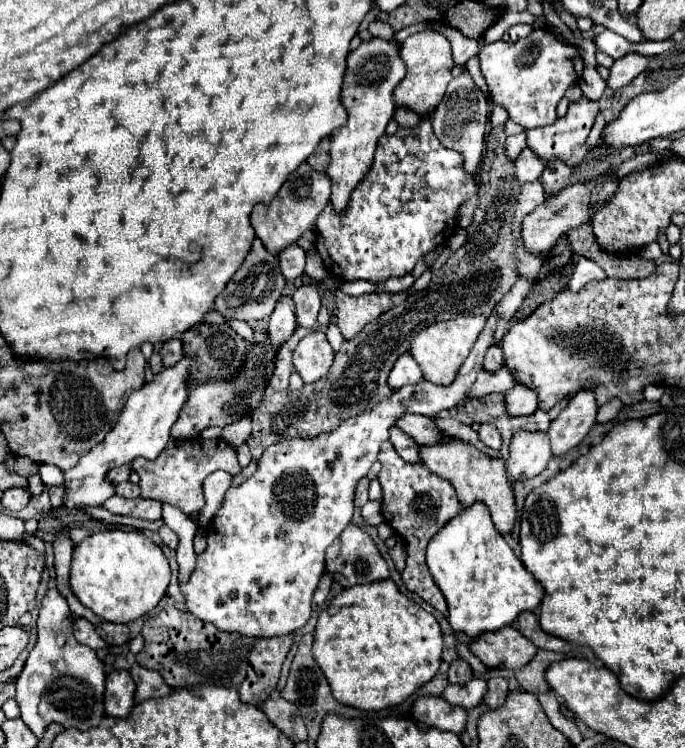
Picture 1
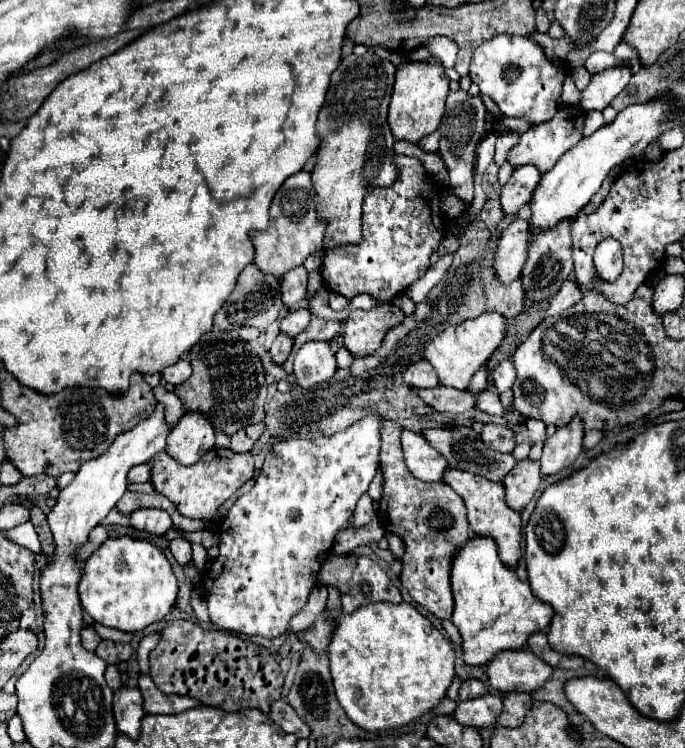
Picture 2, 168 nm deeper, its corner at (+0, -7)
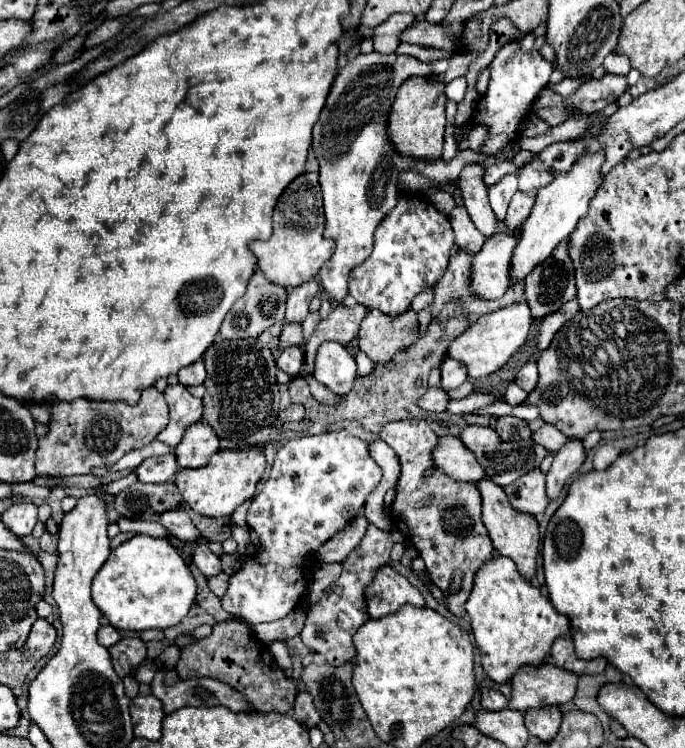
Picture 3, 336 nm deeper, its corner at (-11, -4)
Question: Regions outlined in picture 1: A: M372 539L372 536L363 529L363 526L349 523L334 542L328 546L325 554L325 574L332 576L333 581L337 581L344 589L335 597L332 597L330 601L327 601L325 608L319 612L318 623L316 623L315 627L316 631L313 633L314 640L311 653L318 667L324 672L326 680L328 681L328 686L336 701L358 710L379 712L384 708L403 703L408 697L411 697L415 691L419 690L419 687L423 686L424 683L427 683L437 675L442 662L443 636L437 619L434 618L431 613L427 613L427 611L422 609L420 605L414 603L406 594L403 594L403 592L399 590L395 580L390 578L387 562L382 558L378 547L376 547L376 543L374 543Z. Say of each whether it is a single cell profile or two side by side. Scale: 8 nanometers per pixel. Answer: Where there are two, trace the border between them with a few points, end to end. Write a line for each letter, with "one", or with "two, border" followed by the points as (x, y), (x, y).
A: two, border (389, 578), (381, 578), (369, 583), (358, 583), (344, 588)

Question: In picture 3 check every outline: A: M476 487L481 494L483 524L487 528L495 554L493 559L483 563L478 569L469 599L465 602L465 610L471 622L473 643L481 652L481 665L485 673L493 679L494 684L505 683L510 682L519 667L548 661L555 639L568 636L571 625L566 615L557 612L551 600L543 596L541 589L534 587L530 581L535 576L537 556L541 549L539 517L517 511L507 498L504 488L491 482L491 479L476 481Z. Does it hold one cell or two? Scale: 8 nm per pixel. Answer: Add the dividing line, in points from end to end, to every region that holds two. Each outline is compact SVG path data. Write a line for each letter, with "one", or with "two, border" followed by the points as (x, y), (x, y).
A: two, border (495, 553), (507, 556), (514, 563), (516, 569), (529, 580)

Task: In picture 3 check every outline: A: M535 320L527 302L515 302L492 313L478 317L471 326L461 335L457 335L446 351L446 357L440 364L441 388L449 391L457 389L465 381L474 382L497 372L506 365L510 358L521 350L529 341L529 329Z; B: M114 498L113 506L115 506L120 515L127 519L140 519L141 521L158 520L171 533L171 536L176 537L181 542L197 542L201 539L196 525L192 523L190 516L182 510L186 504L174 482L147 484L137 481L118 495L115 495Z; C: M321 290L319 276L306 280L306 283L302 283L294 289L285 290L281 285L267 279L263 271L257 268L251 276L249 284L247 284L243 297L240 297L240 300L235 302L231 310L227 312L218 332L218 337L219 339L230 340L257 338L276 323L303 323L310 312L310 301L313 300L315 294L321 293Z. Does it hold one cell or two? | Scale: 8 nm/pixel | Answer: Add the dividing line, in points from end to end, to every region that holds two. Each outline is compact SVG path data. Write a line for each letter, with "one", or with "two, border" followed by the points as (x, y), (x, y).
A: two, border (446, 357), (458, 360), (465, 367), (468, 379)
B: two, border (181, 510), (164, 510), (157, 517), (158, 519)
C: two, border (288, 290), (285, 306), (283, 322)

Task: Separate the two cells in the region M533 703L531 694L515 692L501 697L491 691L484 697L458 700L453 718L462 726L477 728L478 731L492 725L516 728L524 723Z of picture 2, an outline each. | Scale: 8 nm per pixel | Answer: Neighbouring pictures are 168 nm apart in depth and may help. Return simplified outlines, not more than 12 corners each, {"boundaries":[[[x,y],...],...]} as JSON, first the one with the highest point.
{"boundaries":[[[503,697],[458,700],[453,718],[481,731],[503,711]],[[531,694],[503,695],[497,726],[521,726],[533,703]]]}

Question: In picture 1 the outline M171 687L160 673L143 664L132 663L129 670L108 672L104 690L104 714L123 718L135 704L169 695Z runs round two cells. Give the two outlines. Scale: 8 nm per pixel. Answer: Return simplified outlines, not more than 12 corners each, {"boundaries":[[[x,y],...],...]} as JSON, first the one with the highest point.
{"boundaries":[[[132,663],[134,703],[169,695],[160,673]],[[129,670],[108,672],[104,714],[123,718],[134,707]]]}

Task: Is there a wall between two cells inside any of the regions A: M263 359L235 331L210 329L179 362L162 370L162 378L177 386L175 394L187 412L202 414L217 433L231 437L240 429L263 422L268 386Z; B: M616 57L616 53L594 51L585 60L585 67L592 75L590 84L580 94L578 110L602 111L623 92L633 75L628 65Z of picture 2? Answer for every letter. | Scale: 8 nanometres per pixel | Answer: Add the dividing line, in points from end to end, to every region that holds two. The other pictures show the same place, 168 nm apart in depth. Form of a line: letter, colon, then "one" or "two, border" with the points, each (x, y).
A: two, border (187, 355), (187, 360), (192, 370), (188, 379), (177, 387)
B: two, border (622, 65), (607, 67), (592, 75)

